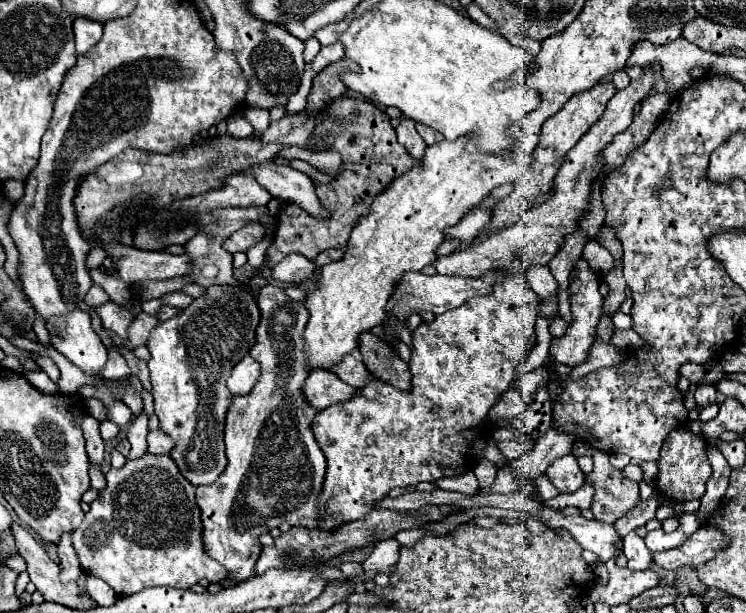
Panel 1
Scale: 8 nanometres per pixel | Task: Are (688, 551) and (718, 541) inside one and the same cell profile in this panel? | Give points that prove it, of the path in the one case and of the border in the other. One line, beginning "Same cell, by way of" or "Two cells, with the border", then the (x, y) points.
Same cell, by way of (703, 545)

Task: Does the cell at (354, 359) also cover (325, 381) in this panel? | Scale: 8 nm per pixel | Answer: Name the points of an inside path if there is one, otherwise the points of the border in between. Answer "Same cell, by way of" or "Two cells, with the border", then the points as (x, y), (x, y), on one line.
Two cells, with the border (328, 370), (331, 373), (335, 373), (343, 383), (359, 389)

